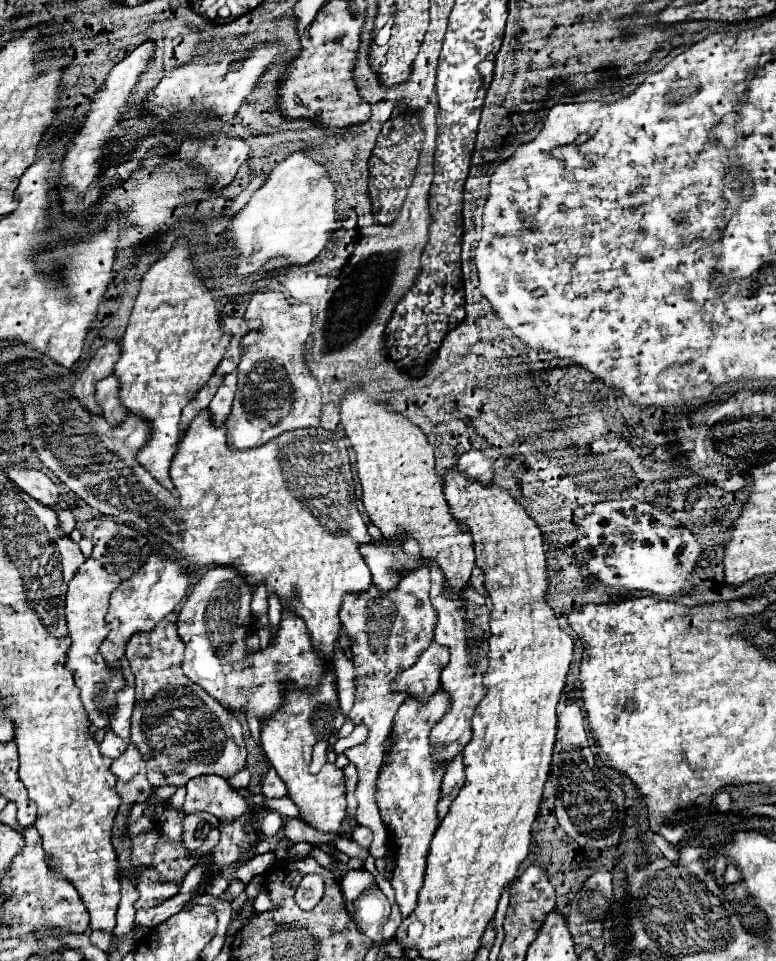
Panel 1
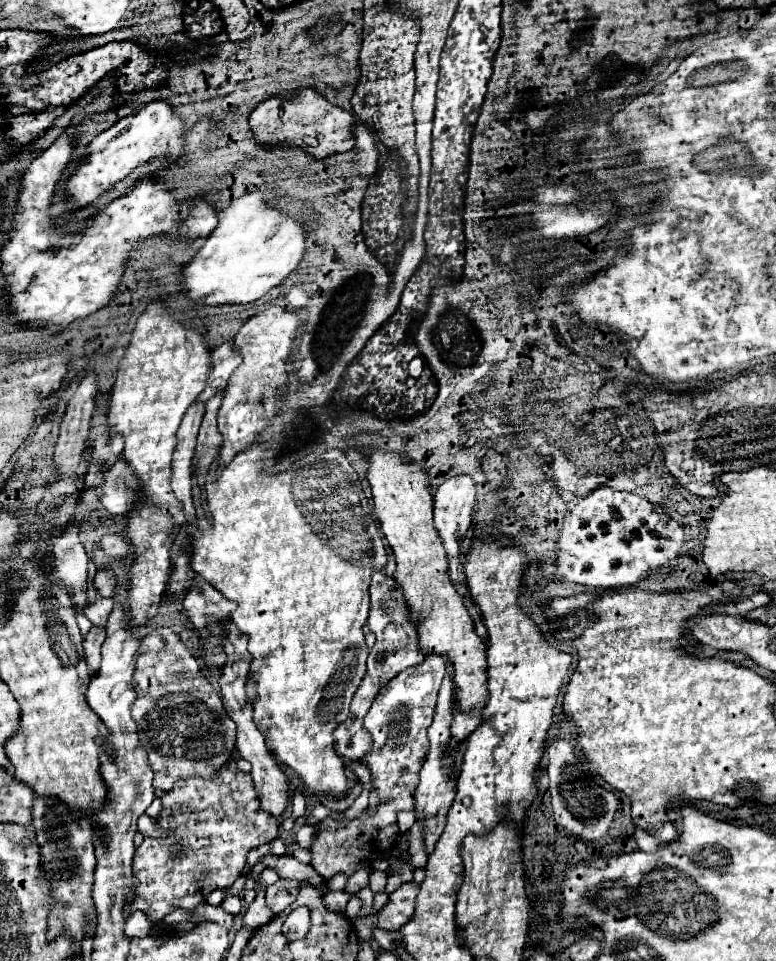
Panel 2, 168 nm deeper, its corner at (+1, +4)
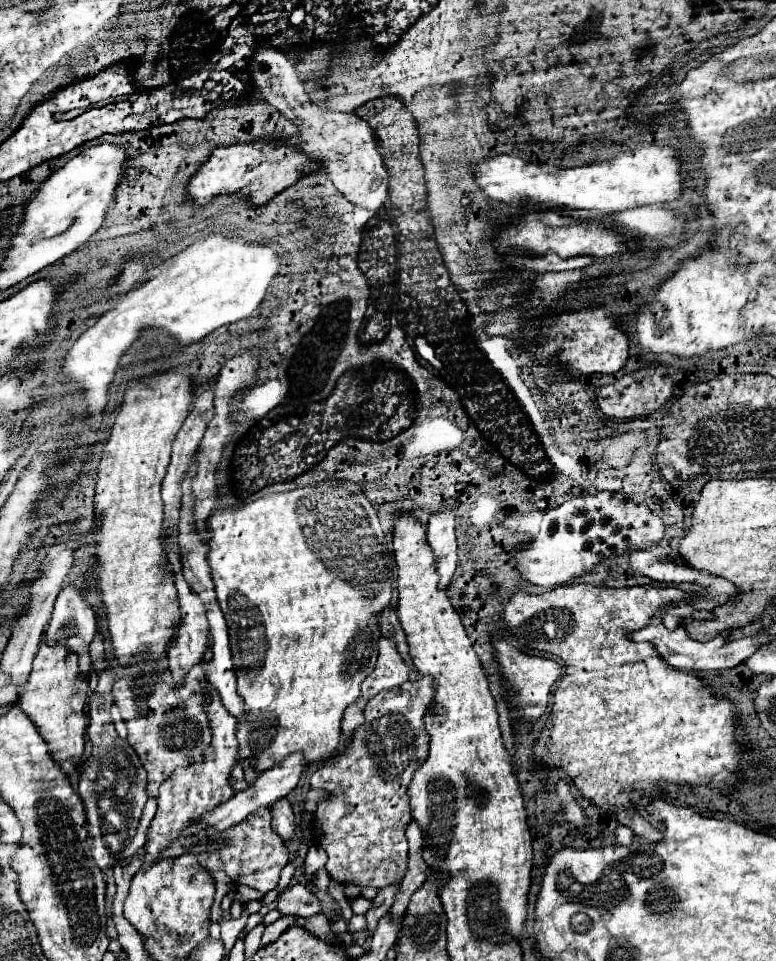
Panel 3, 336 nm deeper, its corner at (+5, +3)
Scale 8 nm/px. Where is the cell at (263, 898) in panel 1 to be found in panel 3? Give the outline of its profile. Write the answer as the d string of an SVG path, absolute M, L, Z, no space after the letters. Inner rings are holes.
M295 884L279 894L277 910L283 914L295 914L295 916L309 918L321 912L321 904L317 896L311 894L303 884Z

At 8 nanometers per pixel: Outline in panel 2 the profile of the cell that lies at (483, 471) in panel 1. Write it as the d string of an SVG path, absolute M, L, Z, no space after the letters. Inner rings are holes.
M455 475L433 491L435 527L449 559L459 555L459 539L471 525L477 485L469 475Z

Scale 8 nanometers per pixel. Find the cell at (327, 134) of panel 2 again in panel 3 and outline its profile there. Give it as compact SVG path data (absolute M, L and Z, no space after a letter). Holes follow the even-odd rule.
M257 140L253 144L233 144L233 146L219 146L213 150L211 158L199 168L195 176L191 176L185 188L185 200L193 202L195 206L207 206L213 198L223 194L239 194L241 198L251 198L251 206L267 204L275 194L285 190L287 186L295 184L297 178L305 172L319 170L317 162L311 162L299 148L285 146L281 142L265 142Z

